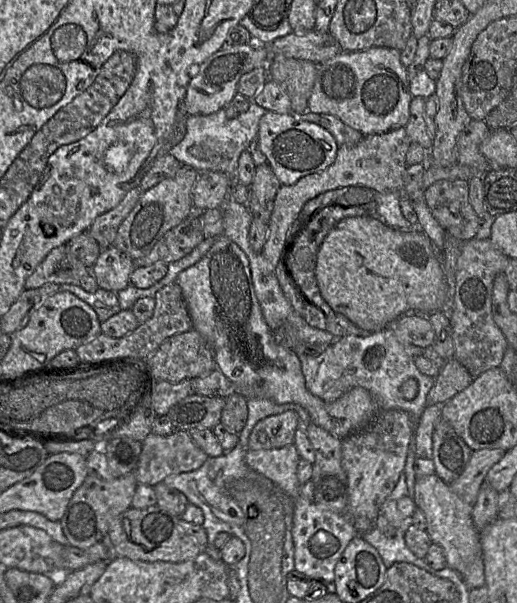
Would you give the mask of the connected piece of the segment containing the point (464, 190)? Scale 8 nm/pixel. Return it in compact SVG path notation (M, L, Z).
M441 180L424 193L424 201L432 216L448 236L460 242L474 239L481 226L481 220L469 201L468 182Z

